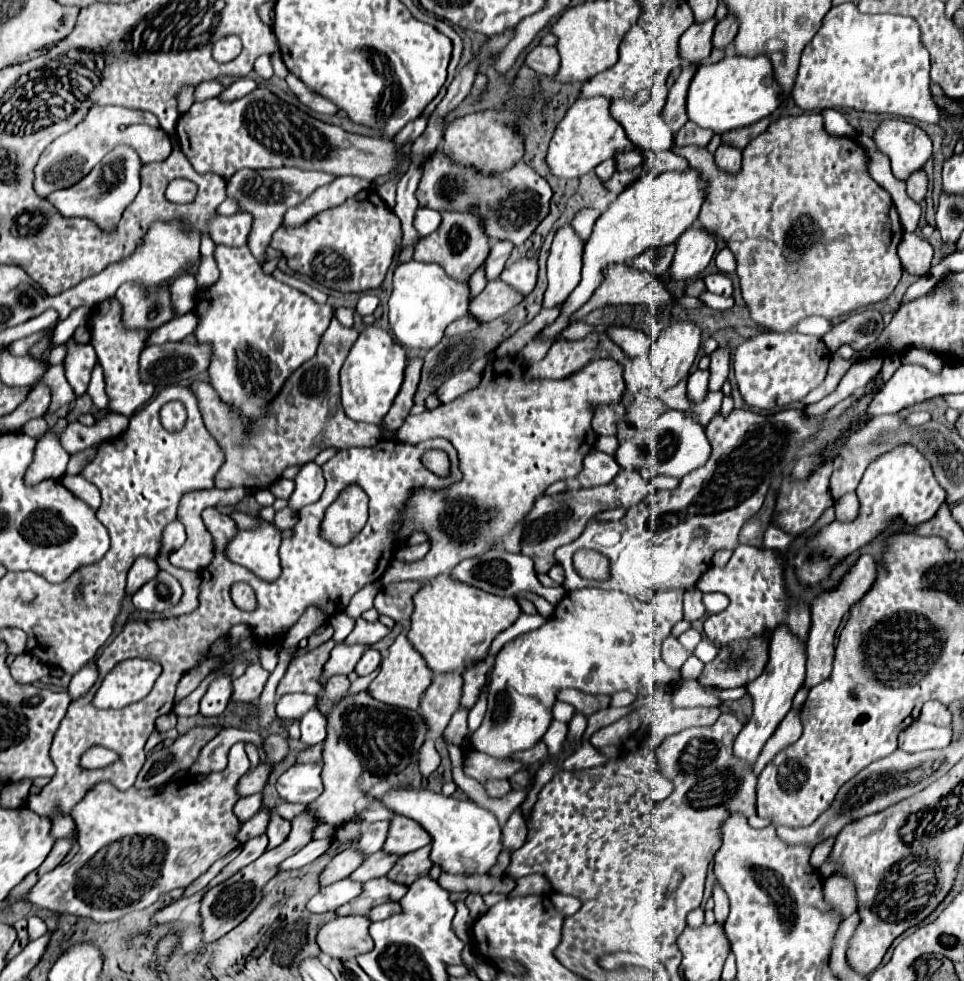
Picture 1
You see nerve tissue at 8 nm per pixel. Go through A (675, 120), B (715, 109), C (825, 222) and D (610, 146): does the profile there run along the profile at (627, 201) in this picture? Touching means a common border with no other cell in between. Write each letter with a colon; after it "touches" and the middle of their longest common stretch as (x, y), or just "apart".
A: apart
B: apart
C: touches (703, 191)
D: apart

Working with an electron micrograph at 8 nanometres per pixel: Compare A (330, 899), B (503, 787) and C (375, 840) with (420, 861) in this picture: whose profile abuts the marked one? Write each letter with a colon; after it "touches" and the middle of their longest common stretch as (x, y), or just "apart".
A: apart
B: apart
C: apart

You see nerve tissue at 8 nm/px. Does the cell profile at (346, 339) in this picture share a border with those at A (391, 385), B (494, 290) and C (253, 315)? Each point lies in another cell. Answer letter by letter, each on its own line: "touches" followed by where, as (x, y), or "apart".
A: touches (340, 391)
B: apart
C: touches (279, 389)

